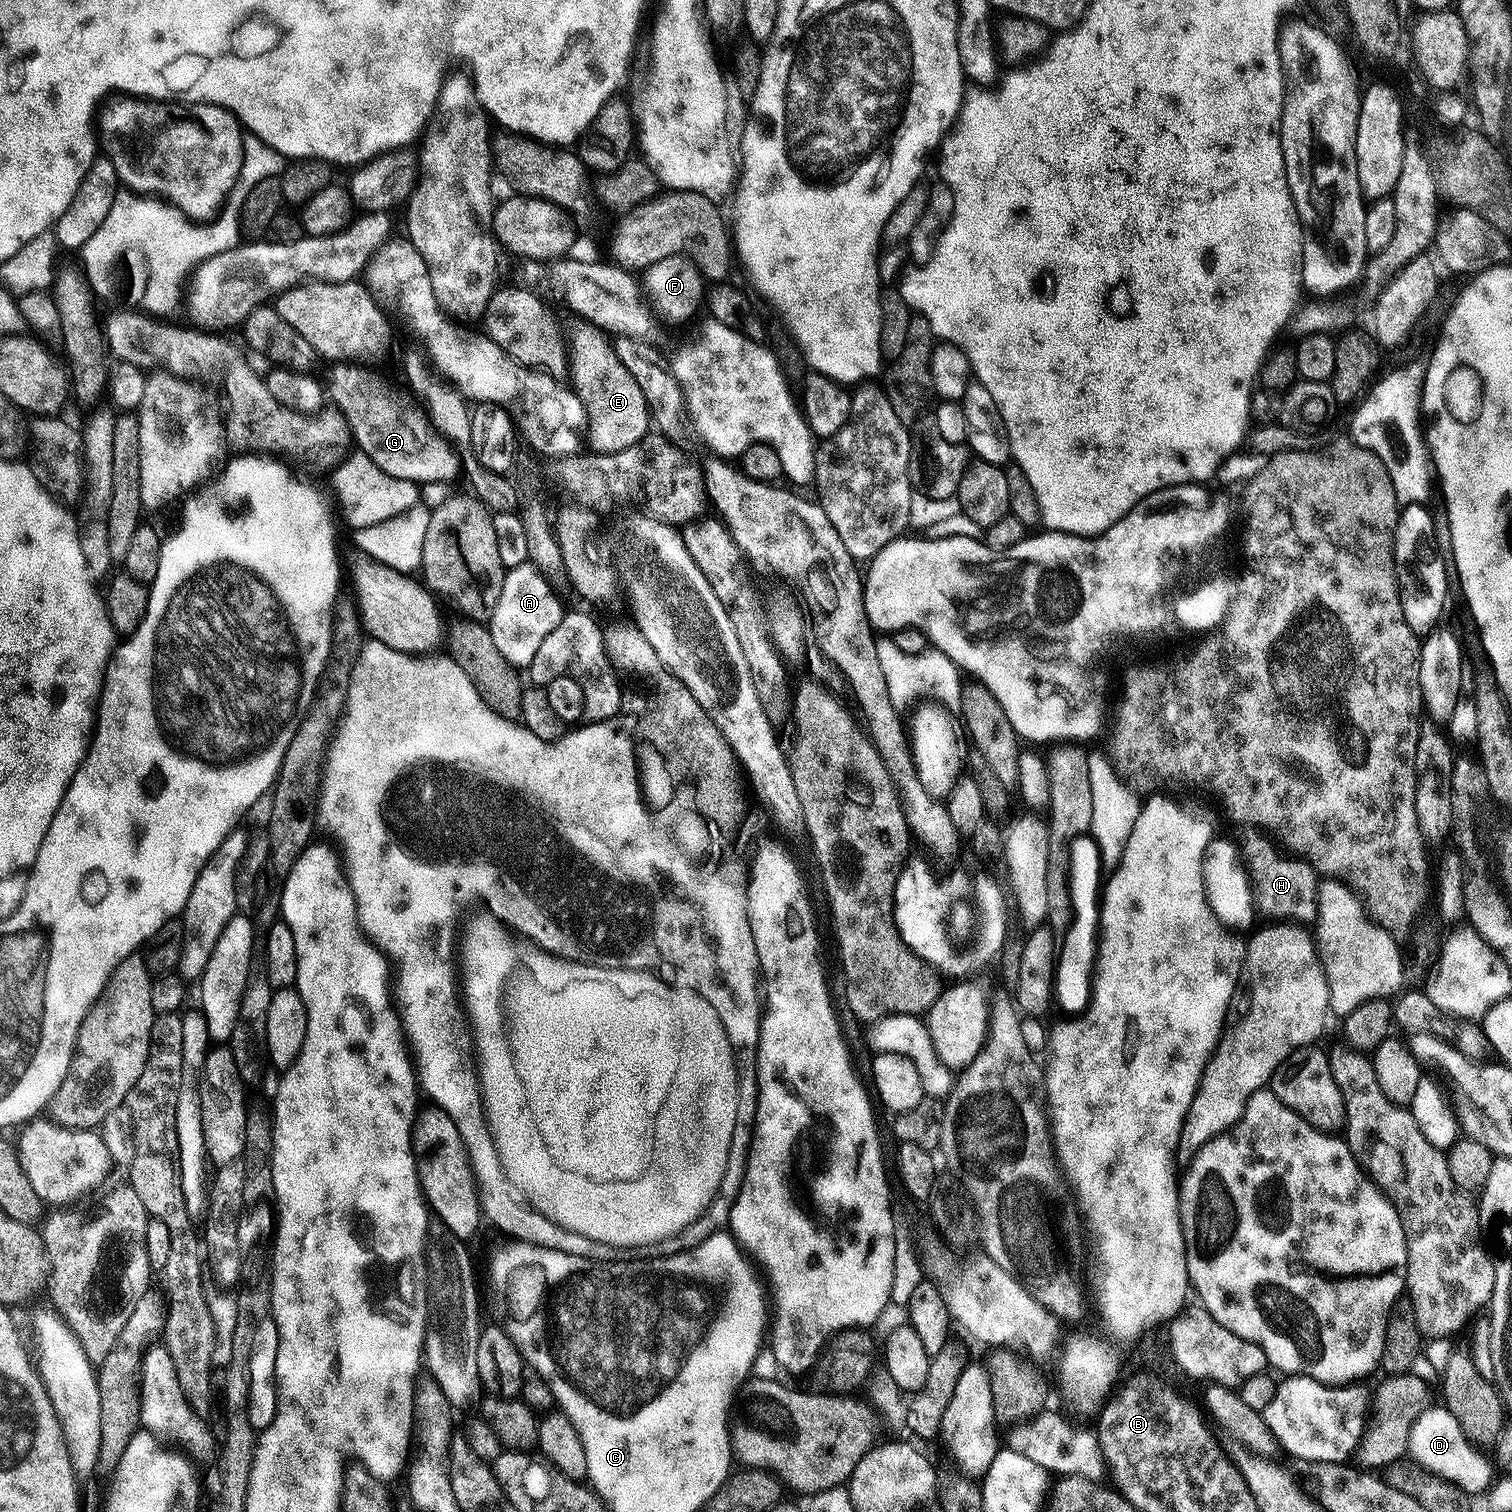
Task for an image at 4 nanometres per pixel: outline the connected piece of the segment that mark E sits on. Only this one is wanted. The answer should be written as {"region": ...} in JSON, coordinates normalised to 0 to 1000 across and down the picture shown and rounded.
{"region":[[[384,210],[381,213],[374,220],[376,249],[378,257],[387,269],[388,296],[392,300],[414,298],[430,285],[430,271],[425,261],[425,255],[422,255],[419,247],[411,242],[411,237],[409,237],[405,226],[399,218]]]}

